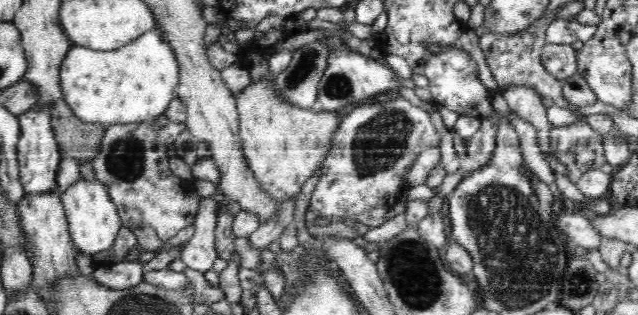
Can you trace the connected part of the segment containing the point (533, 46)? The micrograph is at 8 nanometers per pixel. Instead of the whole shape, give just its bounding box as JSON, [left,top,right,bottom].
[479,24,568,107]

